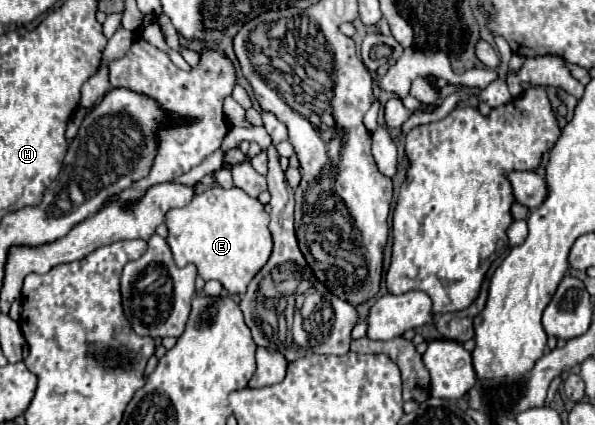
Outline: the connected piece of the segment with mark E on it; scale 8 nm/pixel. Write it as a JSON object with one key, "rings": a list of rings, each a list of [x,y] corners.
{"rings":[[[213,186],[197,196],[193,196],[193,200],[183,206],[183,208],[173,208],[167,212],[165,218],[169,236],[167,236],[167,244],[173,252],[175,264],[179,268],[187,266],[187,264],[195,264],[199,270],[199,276],[203,280],[219,280],[223,284],[223,288],[229,294],[245,294],[251,278],[265,266],[265,262],[269,260],[273,242],[271,242],[271,232],[269,232],[269,214],[265,212],[263,204],[257,198],[247,196],[241,188],[231,188],[231,190],[223,190],[219,186]]]}

